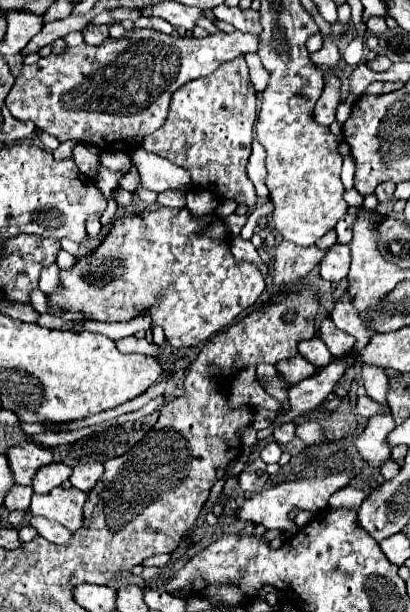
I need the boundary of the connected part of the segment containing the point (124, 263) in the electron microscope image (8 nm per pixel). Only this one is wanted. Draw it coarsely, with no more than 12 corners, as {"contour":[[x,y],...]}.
{"contour":[[138,207],[48,293],[206,343],[264,291],[216,213]]}

